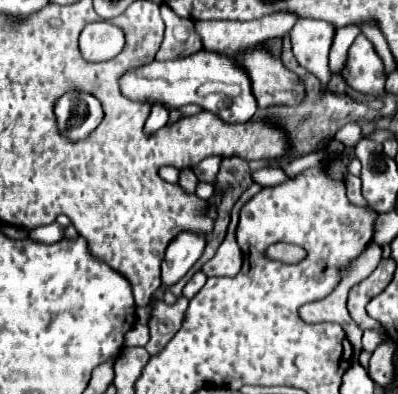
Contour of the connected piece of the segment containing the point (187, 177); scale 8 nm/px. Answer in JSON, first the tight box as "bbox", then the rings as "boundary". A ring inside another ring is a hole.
{"bbox":[179,168,197,194],"boundary":[[[185,168],[181,170],[181,176],[179,176],[179,186],[183,188],[185,194],[195,194],[195,186],[197,186],[197,176],[193,170]]]}

